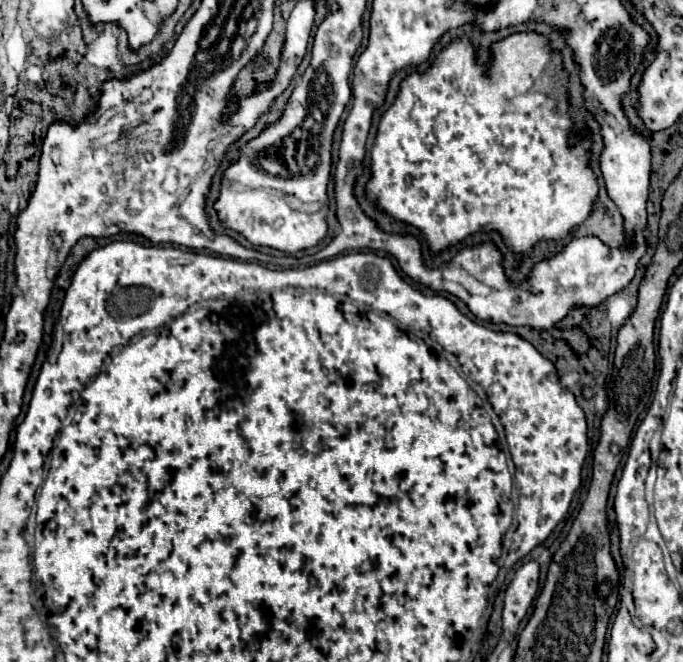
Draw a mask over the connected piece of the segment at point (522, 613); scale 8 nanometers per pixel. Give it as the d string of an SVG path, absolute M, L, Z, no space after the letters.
M528 561L516 571L504 595L504 611L502 611L504 631L516 635L520 621L526 617L538 593L538 577L540 577L540 567L536 561Z

